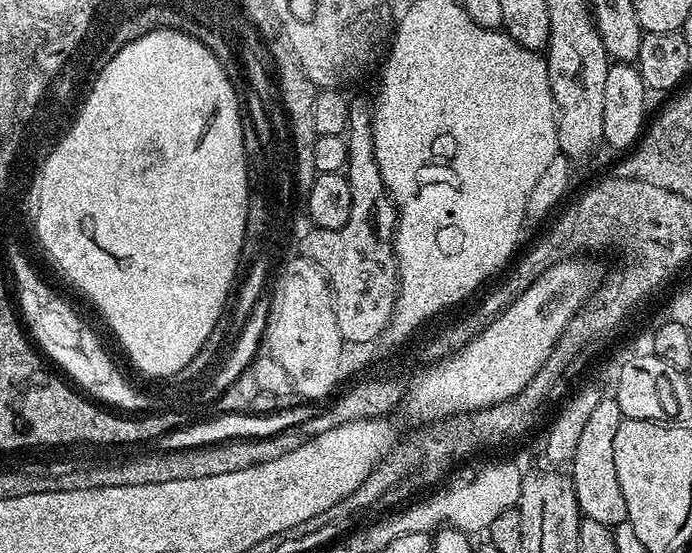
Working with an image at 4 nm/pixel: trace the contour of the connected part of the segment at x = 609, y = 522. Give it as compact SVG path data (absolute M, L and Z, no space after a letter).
M615 398L600 399L582 426L578 450L574 450L574 458L570 462L570 479L583 519L602 522L610 529L615 529L616 525L628 518L626 498L622 498L622 486L618 486L618 473L614 470L614 434L618 434L621 419L620 407Z

